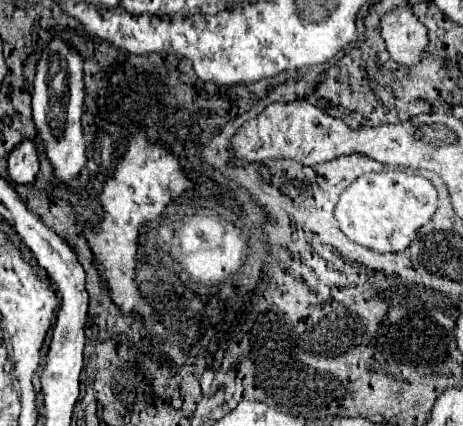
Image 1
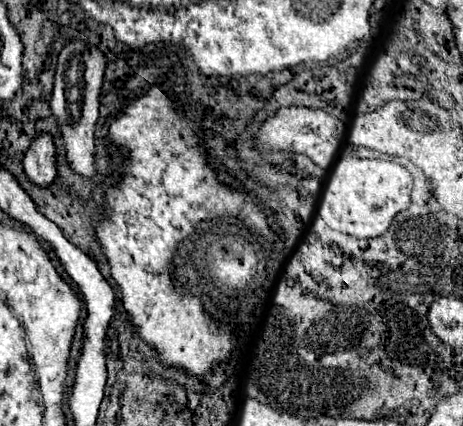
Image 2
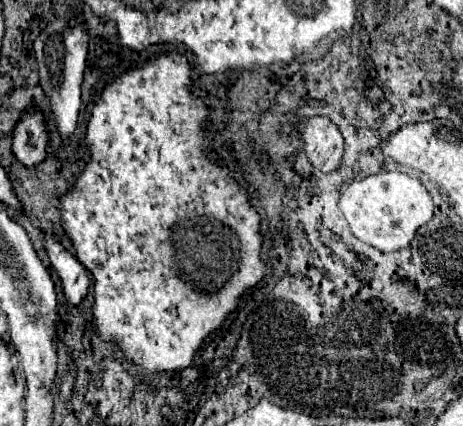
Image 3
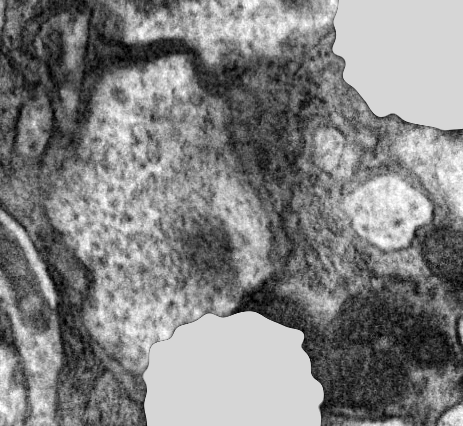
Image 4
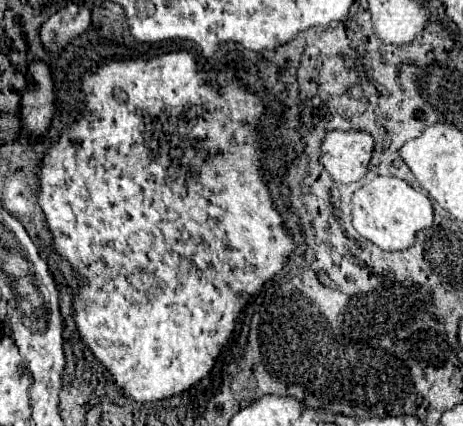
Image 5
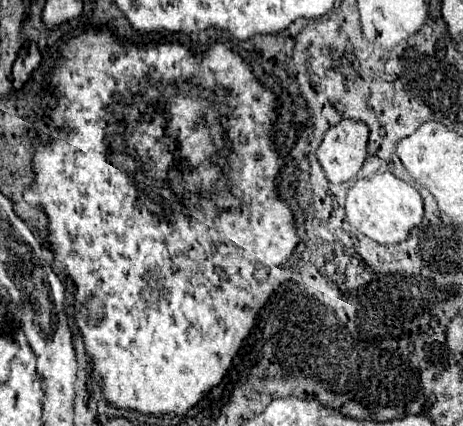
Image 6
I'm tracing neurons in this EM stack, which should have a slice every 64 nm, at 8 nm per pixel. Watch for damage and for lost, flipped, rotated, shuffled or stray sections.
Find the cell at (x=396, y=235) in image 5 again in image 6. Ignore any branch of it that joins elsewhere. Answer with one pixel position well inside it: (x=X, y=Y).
(x=383, y=207)

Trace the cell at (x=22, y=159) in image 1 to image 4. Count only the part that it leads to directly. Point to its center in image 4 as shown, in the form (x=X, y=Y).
(x=34, y=125)

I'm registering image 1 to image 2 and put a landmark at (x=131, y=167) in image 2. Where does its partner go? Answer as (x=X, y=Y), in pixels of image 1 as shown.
(x=112, y=155)

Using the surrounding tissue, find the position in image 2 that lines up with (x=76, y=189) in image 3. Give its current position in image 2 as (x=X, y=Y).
(x=95, y=201)

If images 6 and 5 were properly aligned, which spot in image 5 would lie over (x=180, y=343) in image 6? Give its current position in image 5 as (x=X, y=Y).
(x=171, y=338)

